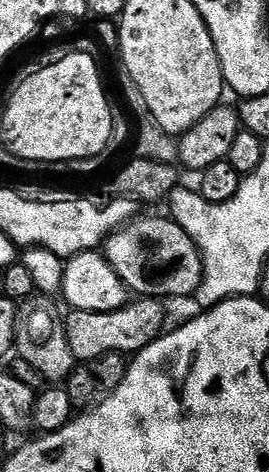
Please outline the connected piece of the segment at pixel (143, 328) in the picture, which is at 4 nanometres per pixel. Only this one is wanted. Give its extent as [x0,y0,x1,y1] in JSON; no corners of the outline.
[65,296,166,363]

